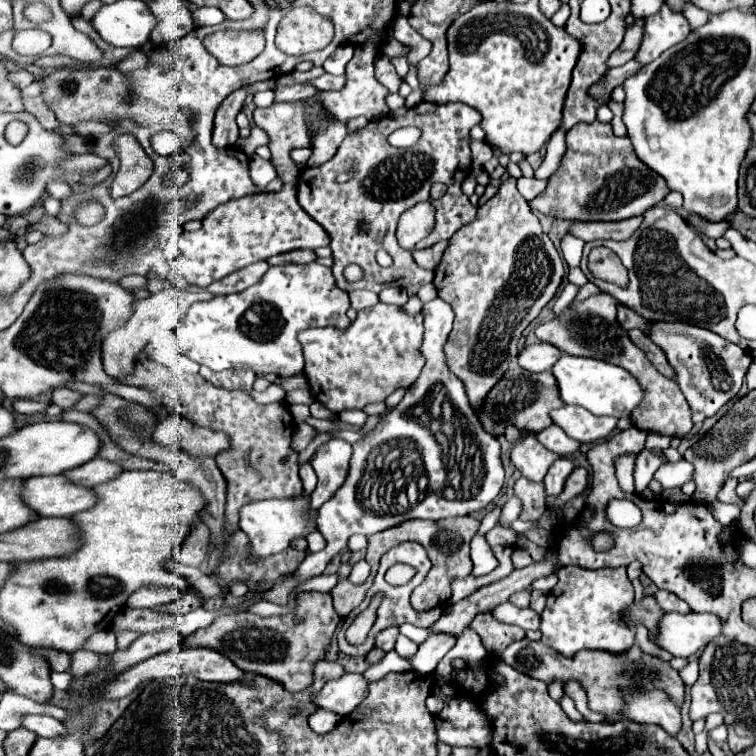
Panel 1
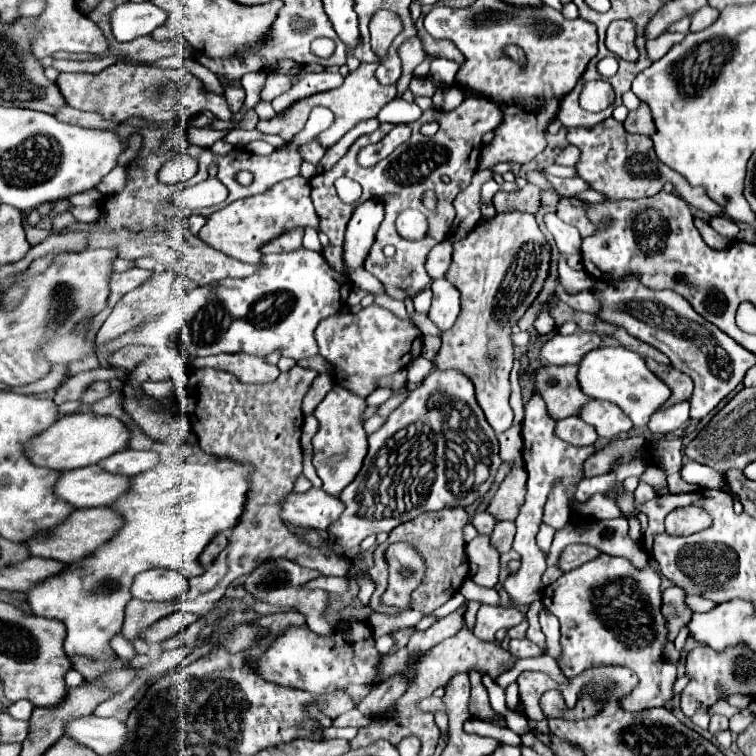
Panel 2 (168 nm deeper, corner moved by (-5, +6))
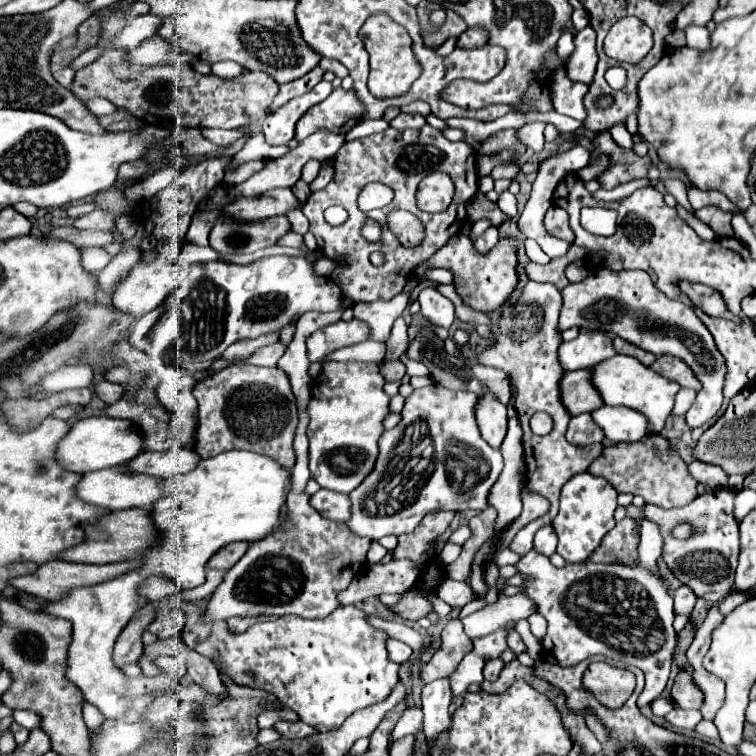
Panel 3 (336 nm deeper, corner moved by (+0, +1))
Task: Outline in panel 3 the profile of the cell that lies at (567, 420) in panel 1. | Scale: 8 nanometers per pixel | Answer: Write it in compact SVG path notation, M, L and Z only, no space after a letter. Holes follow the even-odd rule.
M603 405L601 409L593 411L591 417L603 429L609 441L639 441L647 435L647 423L643 415L627 407Z

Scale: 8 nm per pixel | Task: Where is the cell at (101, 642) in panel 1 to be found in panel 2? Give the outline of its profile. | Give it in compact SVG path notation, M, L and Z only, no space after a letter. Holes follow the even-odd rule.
M118 634L116 640L112 640L112 648L114 648L114 652L118 654L118 658L122 658L122 660L132 660L132 658L136 656L134 646L132 646L130 642L126 642L122 634Z

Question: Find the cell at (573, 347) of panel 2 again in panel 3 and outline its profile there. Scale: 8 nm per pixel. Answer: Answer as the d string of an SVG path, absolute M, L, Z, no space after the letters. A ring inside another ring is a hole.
M581 331L573 341L561 343L557 355L563 371L575 371L589 369L593 363L609 359L615 355L615 349L603 331Z

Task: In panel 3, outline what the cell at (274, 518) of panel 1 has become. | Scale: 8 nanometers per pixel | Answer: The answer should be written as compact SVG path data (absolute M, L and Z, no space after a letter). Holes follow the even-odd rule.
M319 489L315 495L311 495L309 503L325 519L347 521L349 515L351 515L349 497L343 495L343 493L335 493L335 491L329 491L329 489Z

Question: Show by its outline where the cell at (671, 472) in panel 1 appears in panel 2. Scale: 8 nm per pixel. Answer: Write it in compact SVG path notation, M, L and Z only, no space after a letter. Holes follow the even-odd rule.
M688 460L684 466L682 466L682 478L690 484L696 484L700 488L712 488L712 490L720 490L720 492L726 492L730 496L736 496L736 492L726 484L726 480L720 476L720 472L712 470L710 466L704 466L700 462L692 462Z

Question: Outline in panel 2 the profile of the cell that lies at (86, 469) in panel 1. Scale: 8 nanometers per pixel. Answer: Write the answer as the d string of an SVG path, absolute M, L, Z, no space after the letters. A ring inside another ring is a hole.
M122 450L118 454L112 454L110 458L104 458L100 466L106 472L112 474L126 474L126 476L136 476L144 470L150 470L152 466L160 464L160 456L152 450Z

